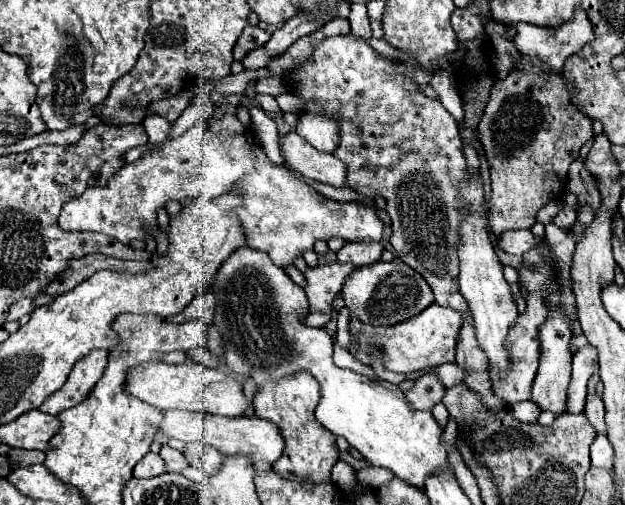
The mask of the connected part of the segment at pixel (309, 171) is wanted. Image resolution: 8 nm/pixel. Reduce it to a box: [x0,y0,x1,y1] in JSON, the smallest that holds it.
[282,133,348,187]

